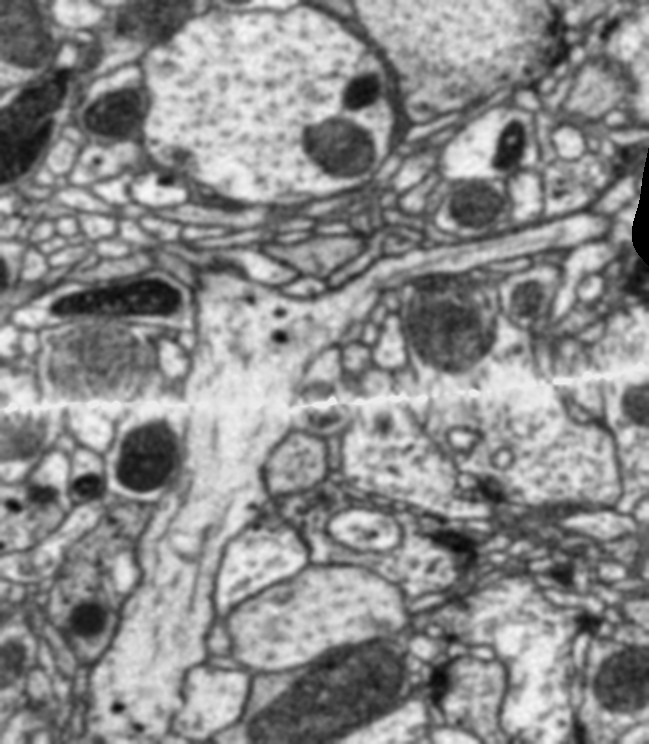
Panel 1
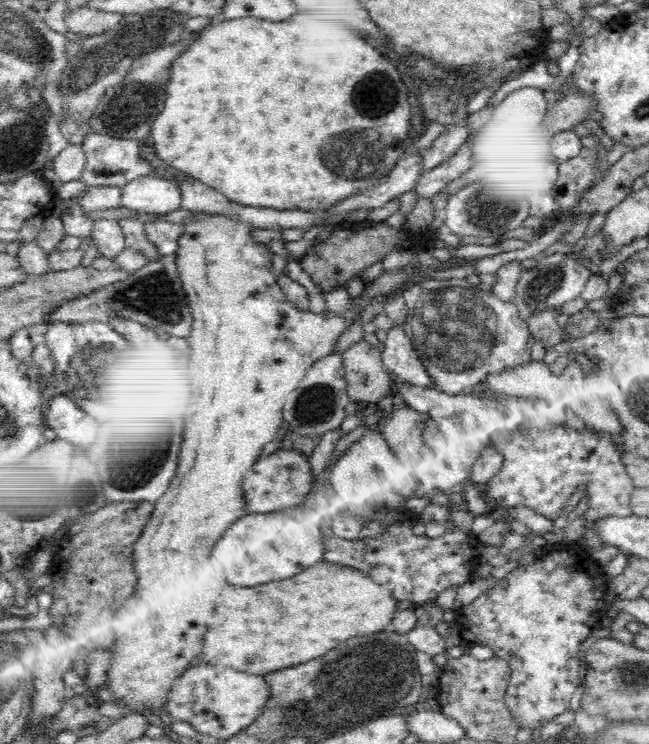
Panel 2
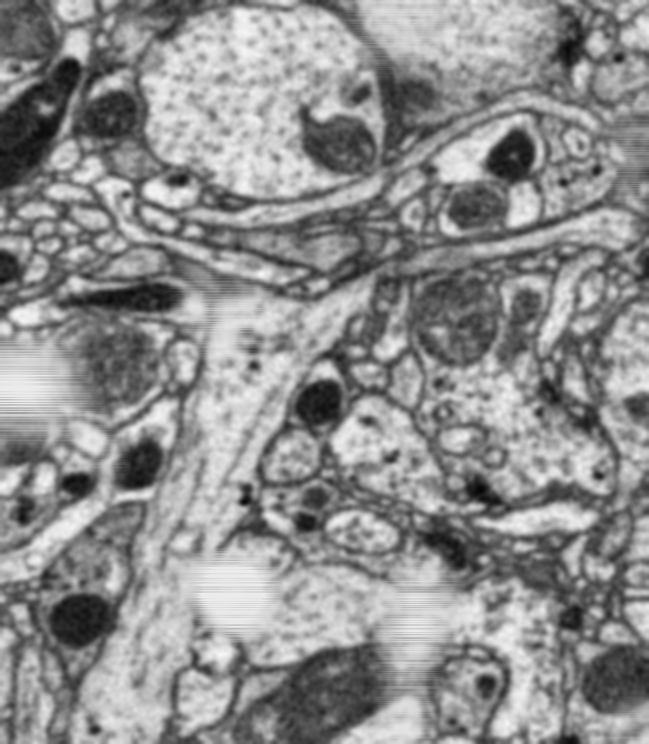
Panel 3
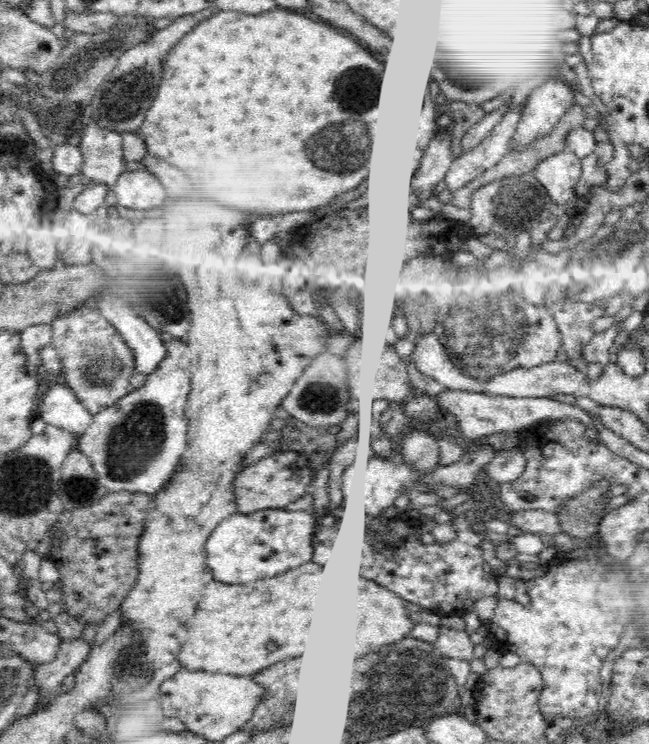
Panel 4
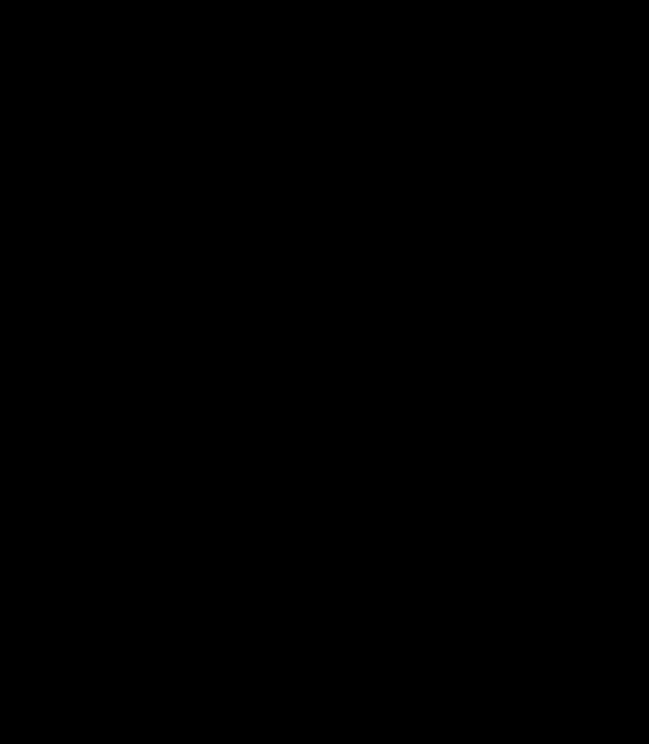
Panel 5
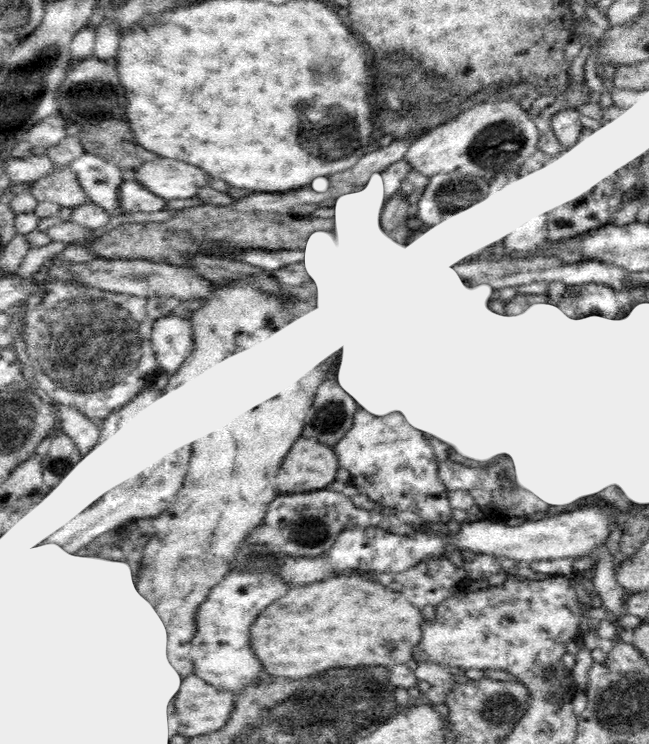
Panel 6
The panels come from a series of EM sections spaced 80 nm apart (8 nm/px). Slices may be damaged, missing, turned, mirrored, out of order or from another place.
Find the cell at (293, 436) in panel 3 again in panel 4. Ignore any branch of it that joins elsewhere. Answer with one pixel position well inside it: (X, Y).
(282, 477)

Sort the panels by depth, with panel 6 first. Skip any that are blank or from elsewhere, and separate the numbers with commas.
6, 3, 1, 2, 4

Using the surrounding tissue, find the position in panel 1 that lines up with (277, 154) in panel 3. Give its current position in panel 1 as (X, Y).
(271, 155)

